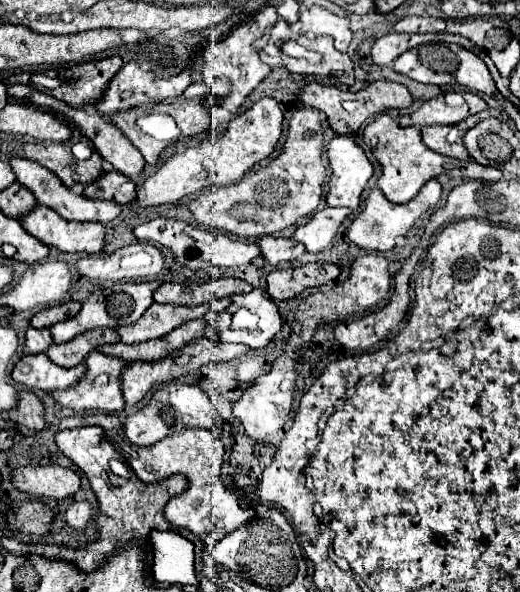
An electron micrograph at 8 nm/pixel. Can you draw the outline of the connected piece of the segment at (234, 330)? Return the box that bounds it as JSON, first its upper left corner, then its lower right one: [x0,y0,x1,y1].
[205,290,283,348]

